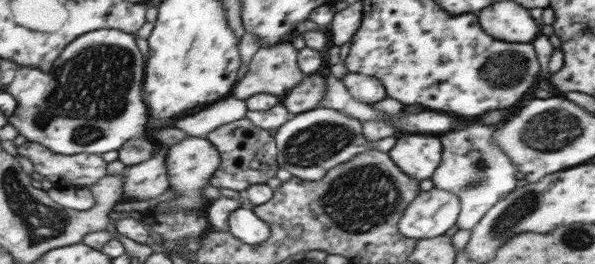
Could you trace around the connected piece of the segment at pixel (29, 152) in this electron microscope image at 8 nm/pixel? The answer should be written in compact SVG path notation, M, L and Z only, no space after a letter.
M26 141L16 148L17 155L28 158L34 170L55 186L89 187L108 174L109 163L100 154L62 155L32 141Z

